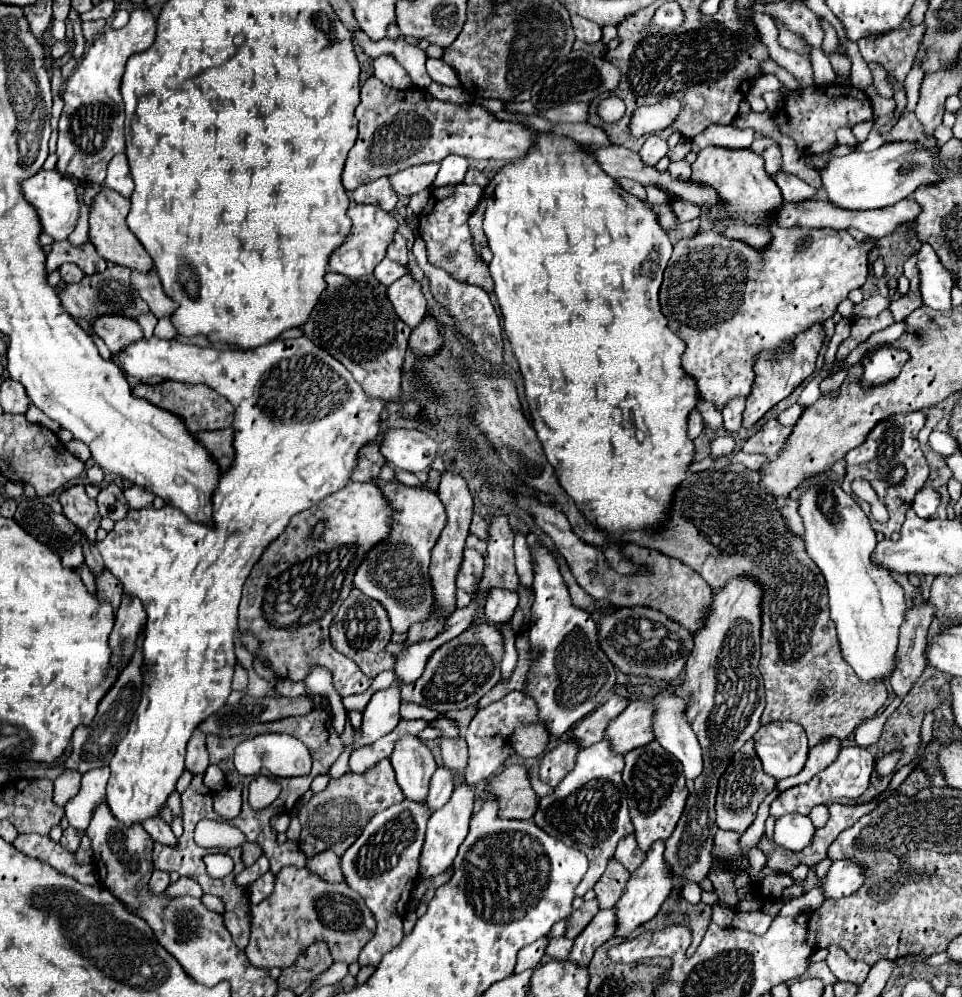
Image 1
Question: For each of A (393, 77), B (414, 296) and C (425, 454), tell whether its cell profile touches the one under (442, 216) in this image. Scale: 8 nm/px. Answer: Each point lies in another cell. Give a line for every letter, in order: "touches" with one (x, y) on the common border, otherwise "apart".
A: apart
B: apart
C: apart

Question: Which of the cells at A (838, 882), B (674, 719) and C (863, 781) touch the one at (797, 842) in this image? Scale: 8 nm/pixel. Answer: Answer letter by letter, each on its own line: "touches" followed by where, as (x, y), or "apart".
A: apart
B: apart
C: touches (791, 812)

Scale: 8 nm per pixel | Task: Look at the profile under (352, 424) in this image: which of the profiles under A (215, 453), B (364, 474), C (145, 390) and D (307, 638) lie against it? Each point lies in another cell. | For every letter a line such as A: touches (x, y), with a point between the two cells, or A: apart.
A: touches (233, 451)
B: touches (357, 459)
C: touches (209, 387)
D: touches (272, 542)

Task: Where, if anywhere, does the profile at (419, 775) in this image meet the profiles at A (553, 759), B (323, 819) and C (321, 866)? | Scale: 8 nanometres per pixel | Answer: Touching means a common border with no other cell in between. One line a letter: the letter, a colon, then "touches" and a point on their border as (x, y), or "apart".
A: apart
B: touches (395, 778)
C: apart

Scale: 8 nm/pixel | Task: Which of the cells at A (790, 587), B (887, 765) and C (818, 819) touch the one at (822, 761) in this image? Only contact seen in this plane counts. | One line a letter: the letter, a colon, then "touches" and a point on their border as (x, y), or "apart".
A: touches (824, 742)
B: apart
C: apart

